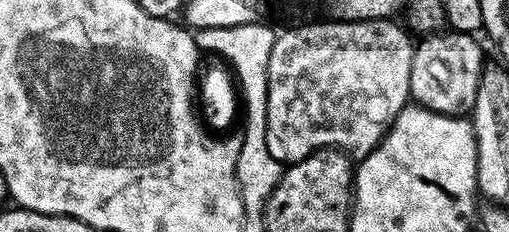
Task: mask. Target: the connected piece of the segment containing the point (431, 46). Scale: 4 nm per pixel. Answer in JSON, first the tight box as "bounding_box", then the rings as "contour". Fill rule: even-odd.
{"bounding_box":[409,30,483,116],"contour":[[[436,30],[415,44],[413,70],[409,70],[410,99],[414,103],[446,116],[462,116],[475,111],[477,90],[481,86],[483,48],[470,32]]]}

